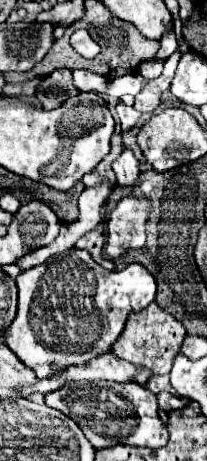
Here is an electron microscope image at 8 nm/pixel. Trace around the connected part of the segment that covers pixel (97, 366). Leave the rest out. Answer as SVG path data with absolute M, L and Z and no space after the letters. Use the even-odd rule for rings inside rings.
M104 353L102 357L94 357L94 361L88 361L86 365L72 365L60 373L54 373L50 379L62 379L66 383L78 383L78 381L124 383L136 379L140 385L144 385L148 377L150 377L148 369L118 359L114 353Z

